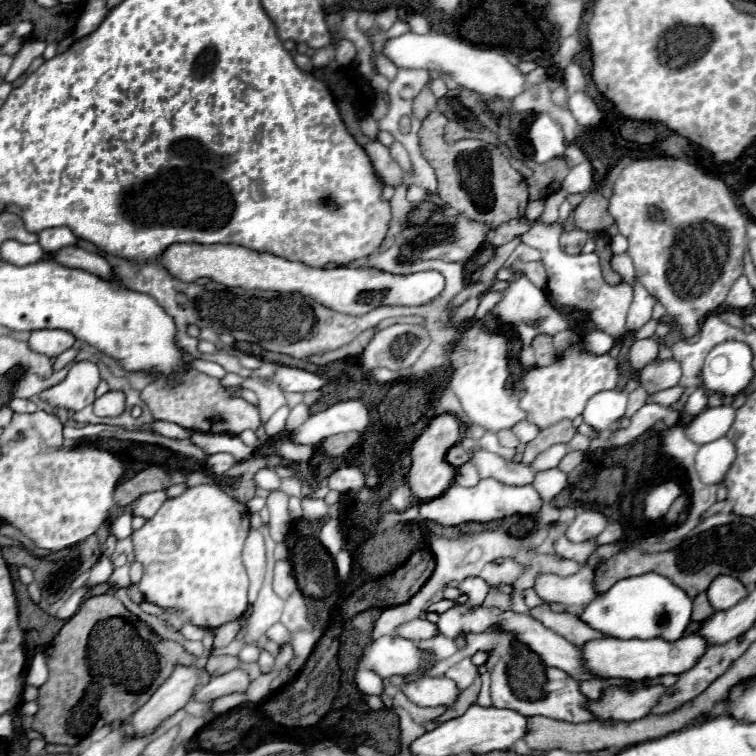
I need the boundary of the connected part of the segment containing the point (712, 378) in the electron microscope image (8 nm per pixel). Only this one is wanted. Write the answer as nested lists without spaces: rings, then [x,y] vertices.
[[[726,341],[716,345],[702,369],[704,387],[722,395],[740,393],[754,377],[752,351],[740,341]]]

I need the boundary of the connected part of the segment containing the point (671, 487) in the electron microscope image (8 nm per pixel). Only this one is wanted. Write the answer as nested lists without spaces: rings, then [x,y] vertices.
[[[666,481],[666,483],[652,487],[644,501],[646,519],[650,519],[650,521],[662,519],[678,495],[680,495],[680,487],[674,481]]]

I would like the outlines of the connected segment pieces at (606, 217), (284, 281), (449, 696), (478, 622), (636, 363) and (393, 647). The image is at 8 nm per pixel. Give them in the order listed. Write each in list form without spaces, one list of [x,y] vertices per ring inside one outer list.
[[[596,189],[586,193],[586,199],[574,209],[574,221],[578,229],[588,233],[604,231],[608,225],[614,225],[614,217],[608,213],[608,199],[602,195],[602,191]]]
[[[176,243],[164,249],[160,265],[168,269],[180,281],[196,281],[208,277],[224,287],[244,287],[244,289],[264,289],[280,293],[300,293],[310,297],[334,311],[364,315],[378,305],[418,305],[426,303],[444,289],[444,277],[436,271],[422,271],[416,275],[392,275],[384,271],[374,271],[366,267],[356,269],[320,269],[308,267],[298,261],[288,261],[284,257],[274,257],[270,253],[258,253],[240,245],[198,245],[198,243]]]
[[[422,675],[414,681],[400,685],[402,693],[420,707],[438,707],[452,705],[458,699],[460,689],[448,677],[428,677]]]
[[[454,605],[450,611],[446,611],[444,615],[440,615],[438,621],[438,629],[442,635],[454,639],[460,633],[468,635],[468,633],[484,633],[488,629],[494,629],[498,633],[508,633],[512,635],[516,641],[524,643],[526,647],[530,647],[542,661],[546,667],[558,667],[562,671],[566,671],[572,679],[576,681],[584,681],[584,679],[596,679],[594,675],[590,675],[584,667],[584,661],[578,653],[578,647],[574,647],[572,643],[568,643],[566,639],[562,639],[560,635],[556,635],[554,631],[550,631],[548,627],[544,627],[540,621],[536,621],[530,615],[524,613],[516,613],[512,609],[492,609],[492,607],[464,607],[464,605]]]
[[[652,337],[650,339],[638,339],[630,347],[630,365],[632,365],[632,369],[642,369],[644,365],[648,365],[656,357],[658,357],[658,343]]]
[[[380,637],[364,647],[358,665],[376,671],[380,677],[410,675],[428,665],[416,643],[402,637]]]

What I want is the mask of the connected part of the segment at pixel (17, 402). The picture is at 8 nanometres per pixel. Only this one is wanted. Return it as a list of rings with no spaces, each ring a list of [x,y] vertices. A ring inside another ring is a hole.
[[[12,399],[10,401],[10,407],[16,411],[16,413],[34,413],[36,411],[36,405],[28,399]]]

